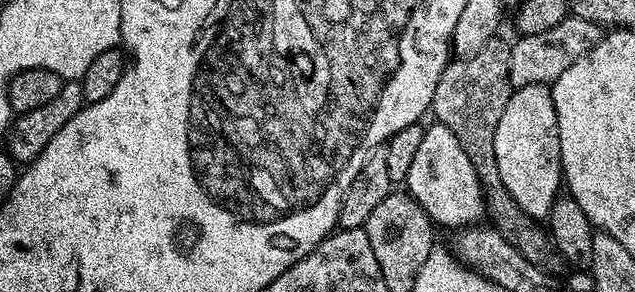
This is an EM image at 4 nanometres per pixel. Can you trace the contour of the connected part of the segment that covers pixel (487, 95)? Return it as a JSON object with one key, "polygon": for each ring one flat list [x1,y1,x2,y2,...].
{"polygon":[[493,41,485,45,481,53,448,62,441,73,441,81,437,81,430,110,433,115,435,111,434,118,444,123,453,137,457,137,461,149,465,149,465,153,473,161,473,169,477,173,479,184,483,186,485,215,490,226,501,233,501,237,505,237,505,241,509,241,509,245,513,245,513,249,517,249,526,259,542,265,548,272,556,273,555,271,564,270,565,264,556,251,555,244,551,242,550,234,536,220,530,219,519,208,517,201,513,201,513,197,509,197,501,181,501,173,497,173,493,133,497,129,497,121,501,121,501,113,505,113,505,105,513,90,509,77,511,48,506,42,499,42]]}

